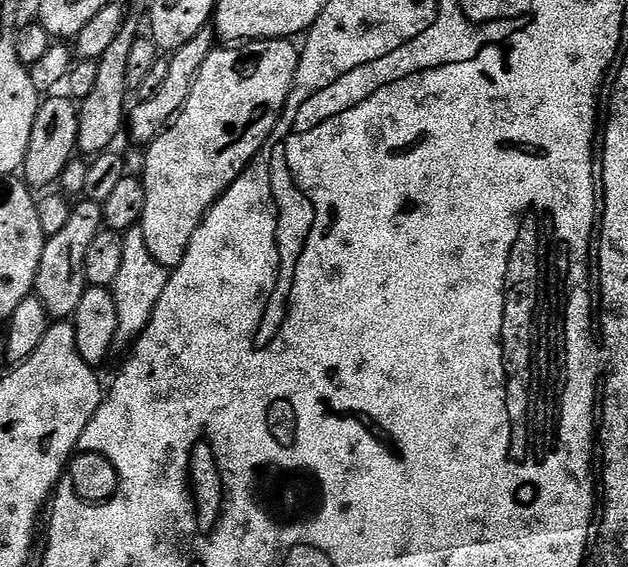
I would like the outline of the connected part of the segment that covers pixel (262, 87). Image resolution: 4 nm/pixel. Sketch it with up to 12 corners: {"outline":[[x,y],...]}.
{"outline":[[213,49],[147,146],[138,227],[169,271],[280,122],[300,49]]}

